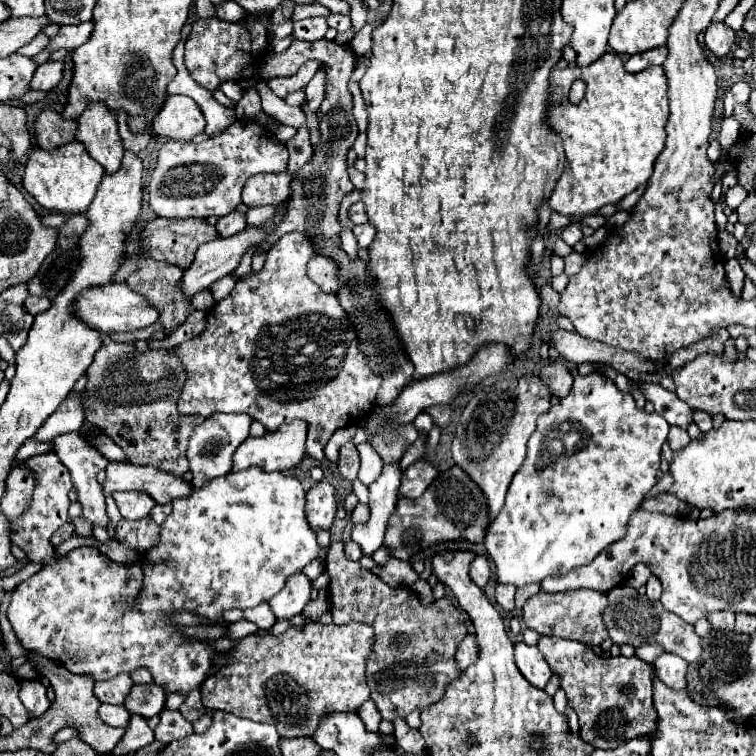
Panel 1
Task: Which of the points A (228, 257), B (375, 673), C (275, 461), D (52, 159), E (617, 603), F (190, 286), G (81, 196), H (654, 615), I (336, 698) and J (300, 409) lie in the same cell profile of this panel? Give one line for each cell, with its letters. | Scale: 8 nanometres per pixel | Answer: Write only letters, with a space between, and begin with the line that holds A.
A F
B
C
D G
E H
I
J

